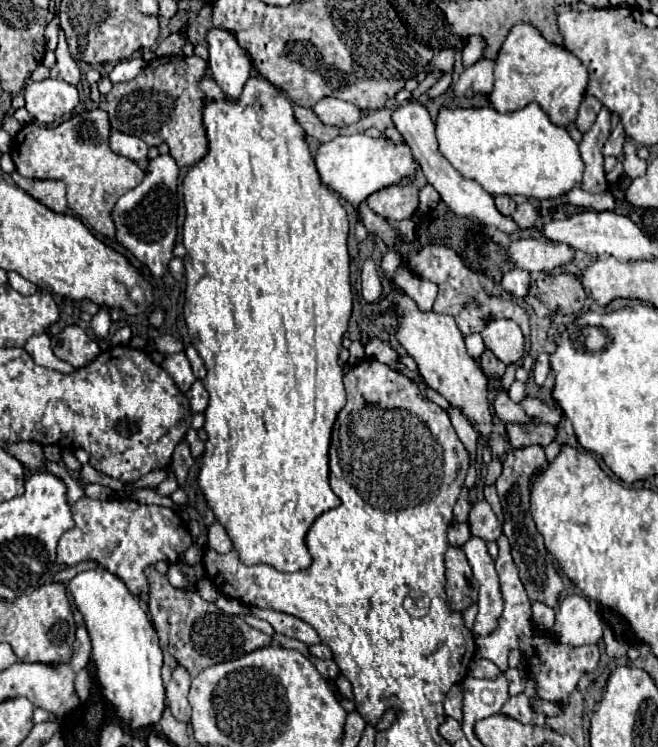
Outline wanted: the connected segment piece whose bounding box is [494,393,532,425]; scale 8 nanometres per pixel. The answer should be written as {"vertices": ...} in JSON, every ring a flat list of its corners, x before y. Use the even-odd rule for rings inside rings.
{"vertices":[[506,393,496,397,494,411,496,411,498,419,502,419,504,423,514,423,514,425,530,425,532,423,532,419,528,419,526,411,518,403,510,401]]}

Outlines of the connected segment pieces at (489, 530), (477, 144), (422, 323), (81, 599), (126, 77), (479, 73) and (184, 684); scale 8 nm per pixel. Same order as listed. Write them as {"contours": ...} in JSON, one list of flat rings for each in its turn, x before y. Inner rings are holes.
{"contours":[[[478,501,478,503,472,505,468,523,470,523,472,535,476,535,476,537,480,537,484,541,498,541,500,535,502,535,500,521,494,515,488,501]],[[536,103,510,115,500,115,494,107,440,107,436,137,440,153,450,165,466,179,478,181,492,195,548,199,566,193,582,181,584,163,576,141,564,127,550,123]],[[392,291,388,297,380,301,380,305,386,307,396,307,398,313,402,315,398,321,398,341,402,347,408,351,410,357,420,367,420,375,424,381,444,395,452,407,460,409,460,413,470,421,474,431,480,435,482,443,486,443,492,451,492,459,504,461,508,455,508,431,502,421,496,419,496,415,490,411,490,401,488,401,488,379,480,369,480,363,474,361,464,347,464,335,456,327,456,321,450,315,436,315,434,311,422,313,418,311,416,303,406,295,406,293,396,293]],[[104,567,78,573,74,579,70,579,68,589,74,597,78,611,84,615,86,629,92,639,92,661,96,665,96,677,104,687,104,697,116,707,124,727,136,731,146,725,156,725,164,711,164,685,160,677,162,649,158,645,158,635,152,629,152,623,138,605,138,599,128,591,126,583,120,577,116,577]],[[138,57,138,59,126,59,126,61,120,61,112,73,108,75,112,83,124,83,124,81,132,81,144,67,146,63]],[[480,59,466,67,460,79,454,83,456,97,472,97,474,93,490,93,494,85,494,59]],[[176,667,172,673,172,681,166,685,166,699,170,703,172,715,182,723,190,723,190,705,186,699,188,689,190,689,190,675,182,667]]]}

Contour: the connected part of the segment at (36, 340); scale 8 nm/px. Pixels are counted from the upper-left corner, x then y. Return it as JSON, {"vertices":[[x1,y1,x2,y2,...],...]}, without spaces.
{"vertices":[[34,335,32,339,28,339,24,349,34,359,36,365,42,365,42,367,48,367,48,369,56,369,60,373,72,373,74,371,74,367,70,363,60,361,52,353,52,349,50,349,50,337,48,335]]}

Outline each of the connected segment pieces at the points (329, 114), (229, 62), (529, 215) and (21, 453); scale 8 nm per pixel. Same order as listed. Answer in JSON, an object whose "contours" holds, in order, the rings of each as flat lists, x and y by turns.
{"contours":[[[332,97,322,99,312,111,318,115,322,123,334,125,334,127,348,127,362,119,362,111,356,105,340,99,332,99]],[[210,29,206,33,206,45,208,45,208,65,210,65,210,73,214,77,214,81,218,83,218,87,228,95,228,97,240,97,244,83,248,81,248,77,252,75,252,63,250,59,244,55,244,49,238,45,236,37,226,31,226,29]],[[530,201,520,203,520,205,516,207,514,215,512,215,512,219,514,219,520,227,524,227,524,229,532,227,534,221,536,221,536,217,538,217,538,211,536,211,536,207,534,207]],[[18,441,18,443,8,443,6,451,14,455,20,463,24,463,28,469,40,469,44,461,44,451,40,443,32,441]]]}

